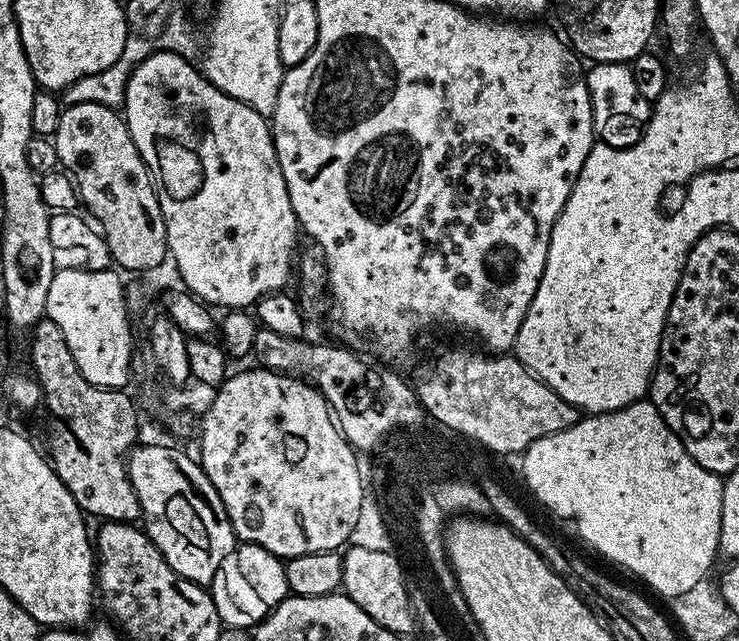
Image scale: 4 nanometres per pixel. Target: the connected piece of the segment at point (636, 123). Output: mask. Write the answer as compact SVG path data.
M593 63L587 69L586 79L592 107L592 130L599 143L608 144L612 148L629 148L631 144L640 141L644 125L652 115L652 104L638 94L631 67L628 64Z

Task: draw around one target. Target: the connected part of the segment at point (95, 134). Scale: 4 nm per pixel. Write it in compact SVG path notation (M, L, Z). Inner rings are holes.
M94 102L69 104L61 111L54 143L56 156L60 159L59 167L70 174L74 181L79 203L85 204L92 211L91 219L98 225L108 244L113 261L117 265L120 263L121 269L129 268L132 272L148 272L151 268L158 267L163 260L167 261L168 239L160 199L156 197L153 177L144 165L142 154L138 154L138 146L134 146L134 138L124 122L123 115L117 109Z

